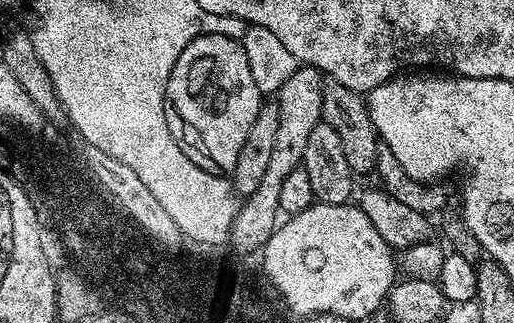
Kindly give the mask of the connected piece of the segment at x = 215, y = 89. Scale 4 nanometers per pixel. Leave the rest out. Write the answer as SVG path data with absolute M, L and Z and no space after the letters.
M201 35L193 39L189 47L181 51L165 87L165 119L177 147L181 147L197 167L220 175L234 174L237 155L241 155L241 147L245 147L245 139L249 139L260 104L261 95L257 83L253 83L253 71L249 71L249 59L245 59L242 44L225 35Z

